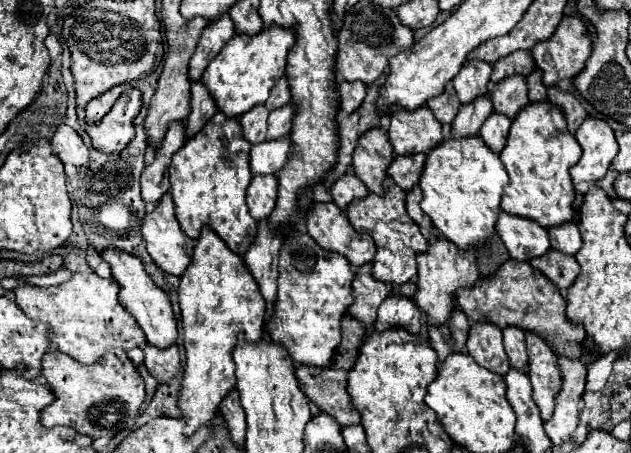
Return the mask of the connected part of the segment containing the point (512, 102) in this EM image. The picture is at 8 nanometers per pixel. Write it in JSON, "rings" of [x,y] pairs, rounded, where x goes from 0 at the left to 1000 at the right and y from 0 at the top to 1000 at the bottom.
{"rings":[[[807,166],[803,174],[791,179],[781,192],[778,219],[781,219],[784,245],[813,263],[819,254],[819,245],[838,227],[832,170],[829,166]]]}

